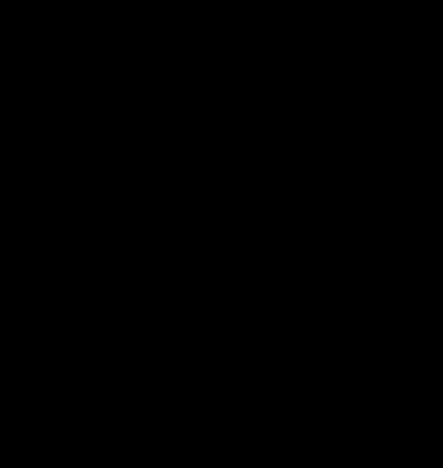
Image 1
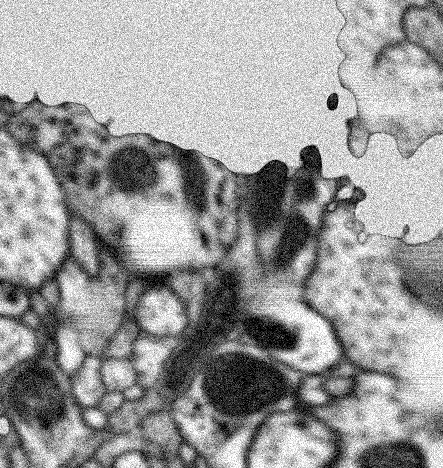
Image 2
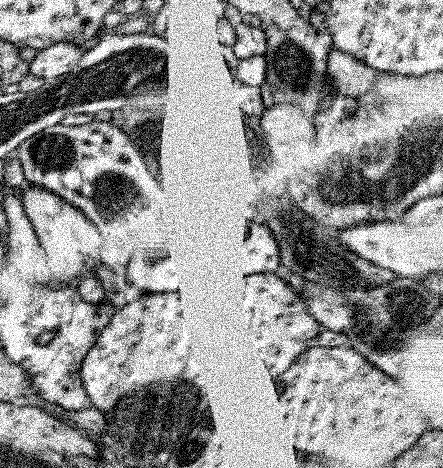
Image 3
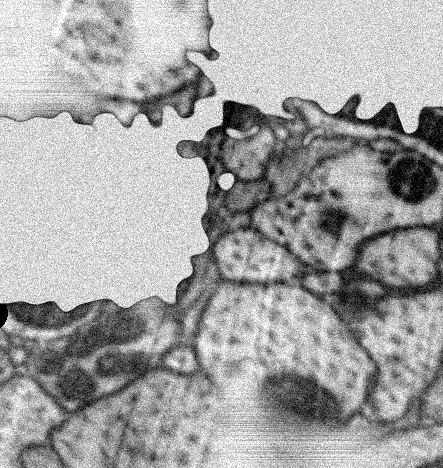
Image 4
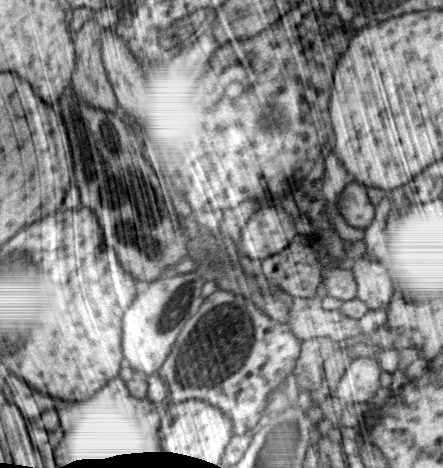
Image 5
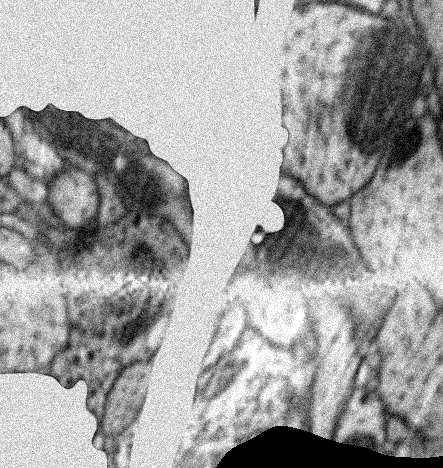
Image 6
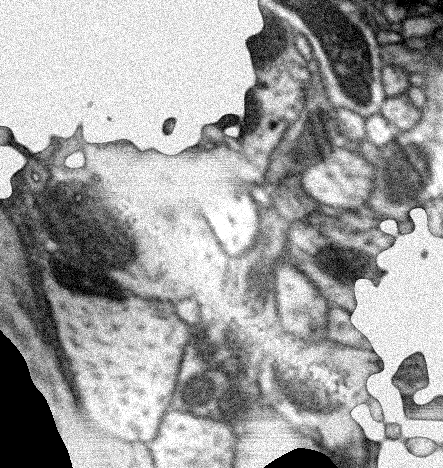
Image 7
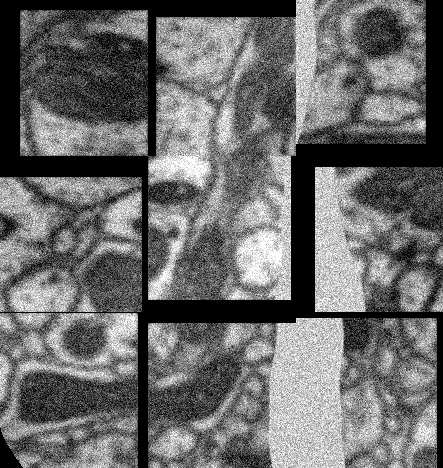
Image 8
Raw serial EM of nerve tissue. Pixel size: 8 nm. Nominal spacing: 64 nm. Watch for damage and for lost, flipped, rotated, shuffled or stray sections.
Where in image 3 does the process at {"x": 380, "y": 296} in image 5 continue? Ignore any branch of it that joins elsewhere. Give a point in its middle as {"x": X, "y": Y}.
{"x": 248, "y": 40}

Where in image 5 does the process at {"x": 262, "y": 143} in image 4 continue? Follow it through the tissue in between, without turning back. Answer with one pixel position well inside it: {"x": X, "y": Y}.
{"x": 267, "y": 235}

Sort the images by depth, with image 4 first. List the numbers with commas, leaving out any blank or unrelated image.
4, 7, 3, 8, 6, 2, 5

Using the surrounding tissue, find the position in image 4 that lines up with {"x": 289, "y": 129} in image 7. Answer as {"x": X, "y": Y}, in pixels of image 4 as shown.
{"x": 304, "y": 176}

